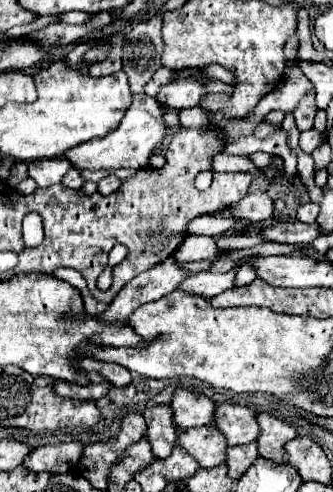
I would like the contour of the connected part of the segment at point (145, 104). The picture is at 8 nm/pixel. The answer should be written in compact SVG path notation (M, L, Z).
M140 93L134 97L132 105L128 107L124 119L120 121L118 129L114 133L108 133L106 137L98 139L98 141L88 141L82 143L74 149L66 151L66 159L80 171L90 169L90 171L98 171L98 169L144 169L146 161L150 159L150 155L156 153L156 149L162 147L162 141L166 137L166 123L164 123L164 105L156 99L150 97L146 93Z

